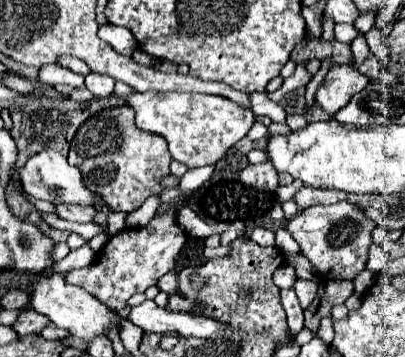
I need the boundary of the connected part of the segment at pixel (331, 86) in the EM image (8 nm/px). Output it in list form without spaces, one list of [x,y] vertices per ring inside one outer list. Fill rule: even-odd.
[[[336,65],[330,67],[314,99],[324,111],[334,115],[338,109],[346,105],[346,101],[350,101],[350,97],[360,93],[366,85],[368,85],[368,77],[362,75],[358,69],[338,69]]]

